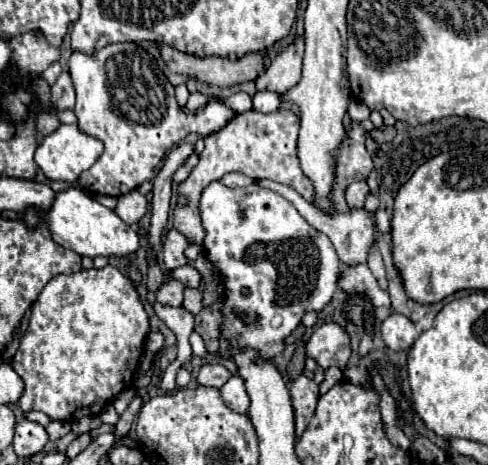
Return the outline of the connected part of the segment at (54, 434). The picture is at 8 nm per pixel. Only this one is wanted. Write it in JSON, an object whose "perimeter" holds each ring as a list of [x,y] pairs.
{"perimeter":[[[52,421],[46,429],[48,429],[50,439],[60,439],[70,433],[70,423],[68,421]]]}

